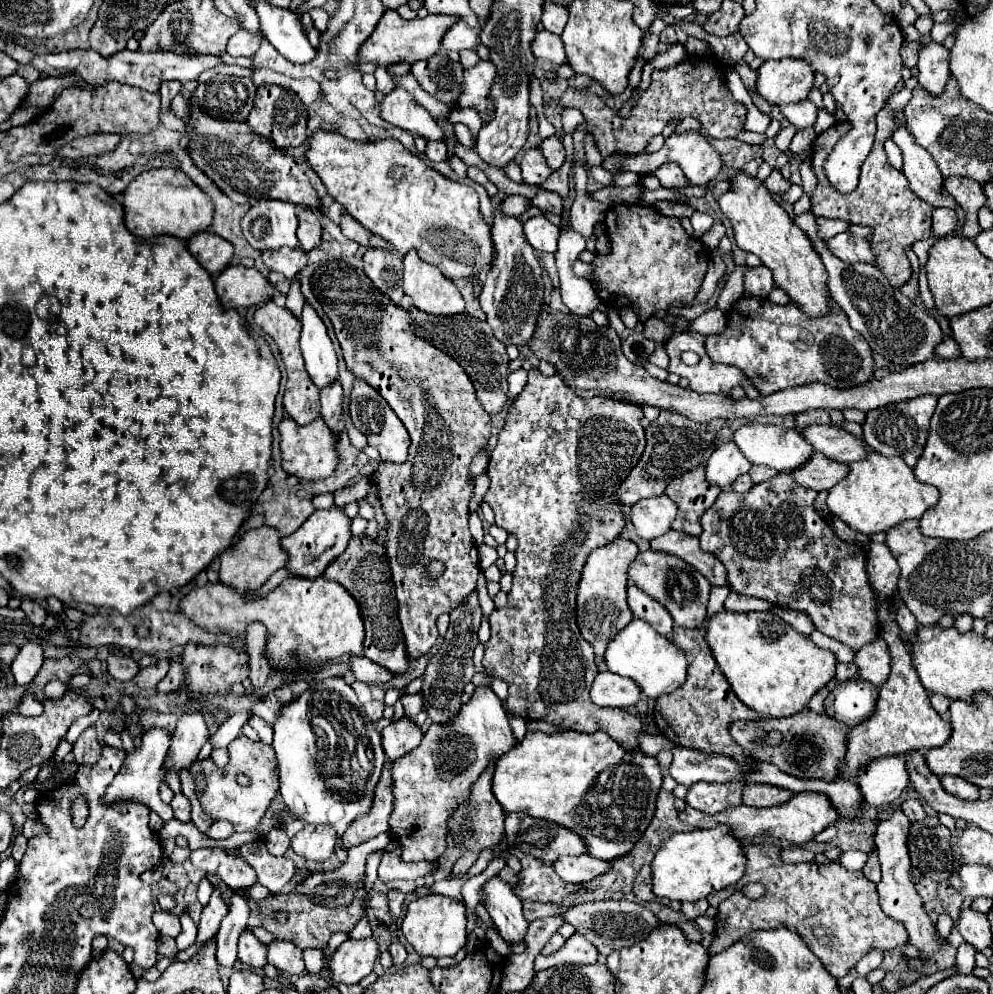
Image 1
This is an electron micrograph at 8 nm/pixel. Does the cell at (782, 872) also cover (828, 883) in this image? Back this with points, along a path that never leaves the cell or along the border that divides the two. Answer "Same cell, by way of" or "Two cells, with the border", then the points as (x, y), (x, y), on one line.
Same cell, by way of (815, 878)

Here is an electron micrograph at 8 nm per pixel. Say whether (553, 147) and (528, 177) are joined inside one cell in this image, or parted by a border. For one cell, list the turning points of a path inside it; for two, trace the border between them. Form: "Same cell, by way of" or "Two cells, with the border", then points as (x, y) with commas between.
Two cells, with the border (540, 147), (541, 151), (543, 152), (543, 155), (545, 156), (545, 159), (547, 160), (547, 165), (549, 165), (549, 167), (554, 172)

